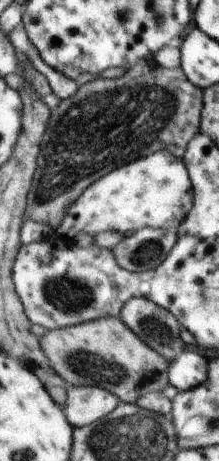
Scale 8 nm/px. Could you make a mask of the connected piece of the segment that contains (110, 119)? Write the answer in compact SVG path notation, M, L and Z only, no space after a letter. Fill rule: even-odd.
M142 60L119 78L96 78L79 86L72 97L51 109L50 121L41 139L36 171L27 193L25 215L56 229L68 207L80 194L103 175L142 156L166 150L182 159L190 140L199 132L203 90L185 76L181 66L170 69Z

